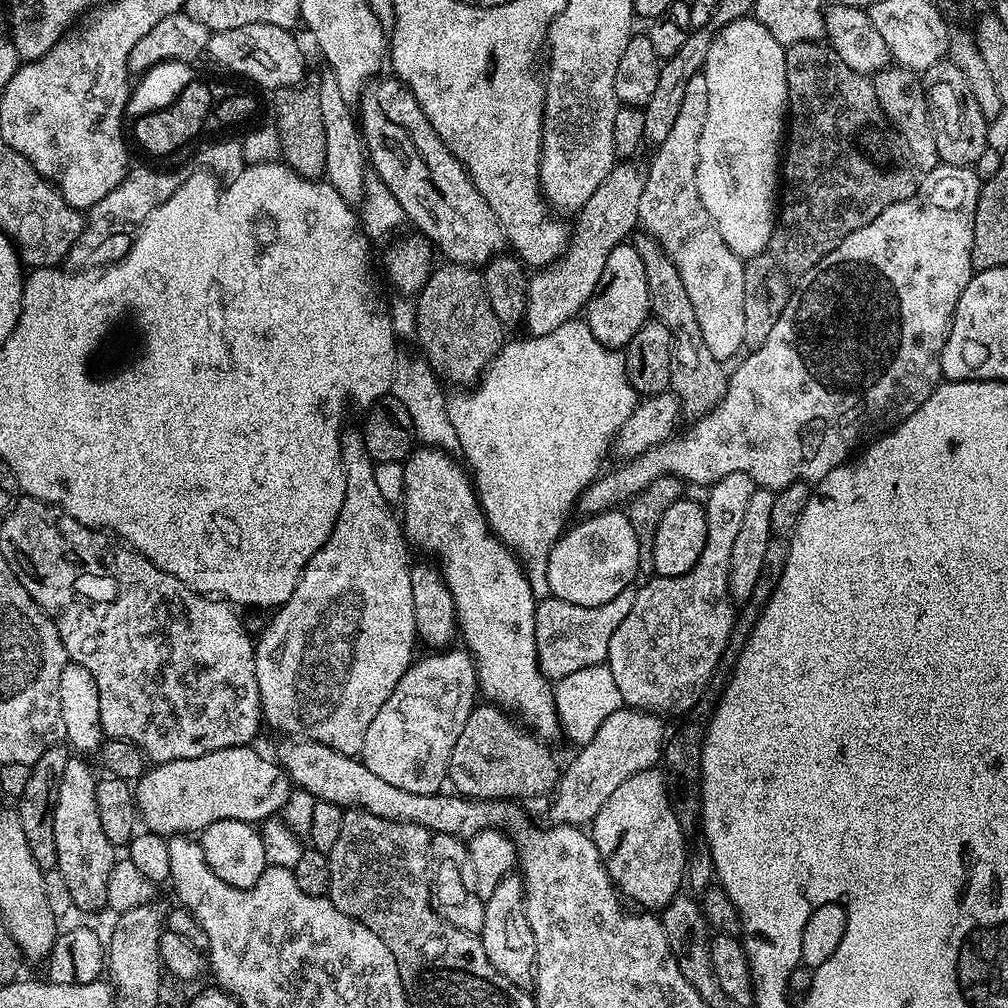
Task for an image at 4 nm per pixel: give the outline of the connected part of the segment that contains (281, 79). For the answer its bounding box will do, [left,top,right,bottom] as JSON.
[207,24,305,90]

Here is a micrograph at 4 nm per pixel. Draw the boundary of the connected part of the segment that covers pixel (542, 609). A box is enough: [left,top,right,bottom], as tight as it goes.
[535,587,636,680]

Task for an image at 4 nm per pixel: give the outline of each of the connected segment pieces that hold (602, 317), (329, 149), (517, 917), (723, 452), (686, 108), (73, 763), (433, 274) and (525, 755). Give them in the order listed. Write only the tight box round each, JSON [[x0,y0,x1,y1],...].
[[586,243,649,350],[318,70,366,205],[478,874,536,990],[575,163,981,518],[638,75,745,360],[54,758,118,892],[415,262,505,386],[448,702,561,802]]

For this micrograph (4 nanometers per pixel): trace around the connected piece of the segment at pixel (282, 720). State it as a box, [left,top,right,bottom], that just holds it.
[255,431,418,757]

